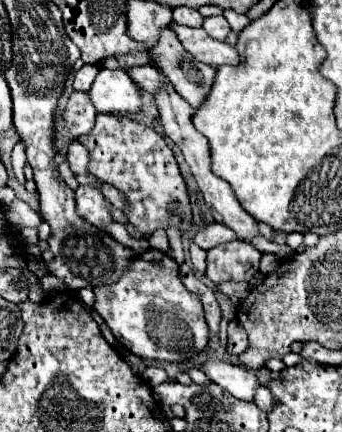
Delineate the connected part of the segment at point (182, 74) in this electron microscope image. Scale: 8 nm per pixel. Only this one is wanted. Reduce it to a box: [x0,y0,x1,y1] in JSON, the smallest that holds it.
[151,26,217,108]

